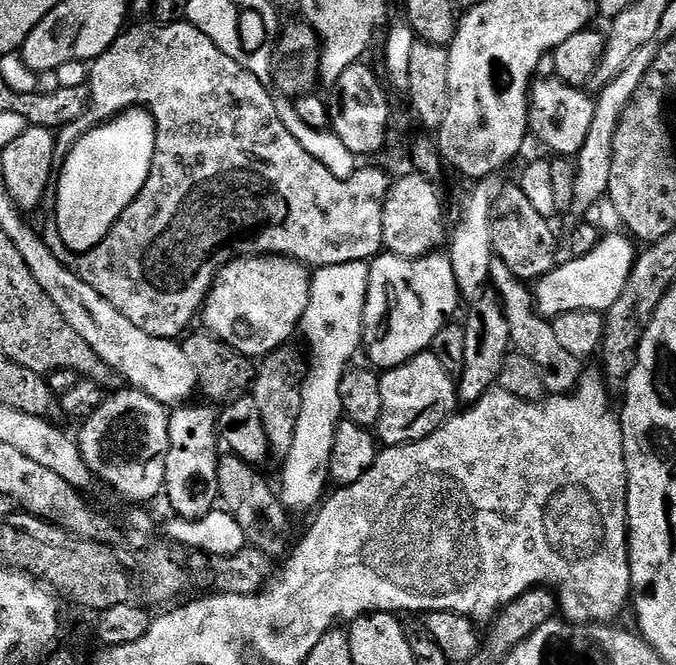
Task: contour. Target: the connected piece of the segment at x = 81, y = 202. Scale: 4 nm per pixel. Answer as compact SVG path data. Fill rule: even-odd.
M135 107L113 116L98 128L91 128L68 149L54 184L54 221L71 253L88 252L98 246L126 206L138 198L154 162L155 145L156 123L152 113L146 108Z

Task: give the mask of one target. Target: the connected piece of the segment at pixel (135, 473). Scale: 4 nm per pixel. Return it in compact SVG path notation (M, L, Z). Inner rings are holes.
M131 386L125 389L125 392L113 391L94 410L94 414L90 414L83 421L84 429L78 432L78 443L82 458L97 481L105 480L124 500L144 502L140 500L152 500L156 495L159 497L164 490L166 454L170 450L170 430L168 429L170 412L165 404L150 398L150 394L139 392L137 388Z

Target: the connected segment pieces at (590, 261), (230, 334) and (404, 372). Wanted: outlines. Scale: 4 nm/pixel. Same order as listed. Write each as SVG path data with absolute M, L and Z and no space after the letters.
M624 234L605 235L590 253L585 256L572 256L565 264L564 261L557 263L552 272L548 272L535 281L534 295L537 310L545 318L555 318L574 310L608 313L610 306L614 306L614 302L618 302L618 294L622 294L622 290L626 290L626 282L630 278L638 255L638 248L635 248L637 245L627 235L624 235L625 237L622 235Z
M242 256L230 261L212 283L212 291L204 299L202 309L203 331L209 336L217 336L244 356L263 358L275 348L285 347L295 332L297 335L310 302L311 289L312 272L291 256Z
M431 350L420 352L402 366L389 368L380 376L382 386L382 418L378 418L374 435L381 445L397 448L399 444L416 444L434 434L458 408L458 384L446 374L442 362Z

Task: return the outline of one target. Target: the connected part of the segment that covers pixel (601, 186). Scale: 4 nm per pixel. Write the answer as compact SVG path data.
M649 46L638 50L638 54L634 54L634 58L630 58L630 66L626 66L626 70L622 70L622 74L618 74L618 78L614 78L614 82L610 82L605 88L599 89L595 93L594 123L590 126L590 135L586 138L586 146L582 146L579 156L574 160L578 178L574 184L574 200L570 211L572 216L587 217L587 212L591 213L607 197L610 186L610 166L614 158L614 130L618 130L618 122L622 118L626 106L630 106L630 98L634 98L634 90L638 90L646 70L650 70L655 57L655 47Z

